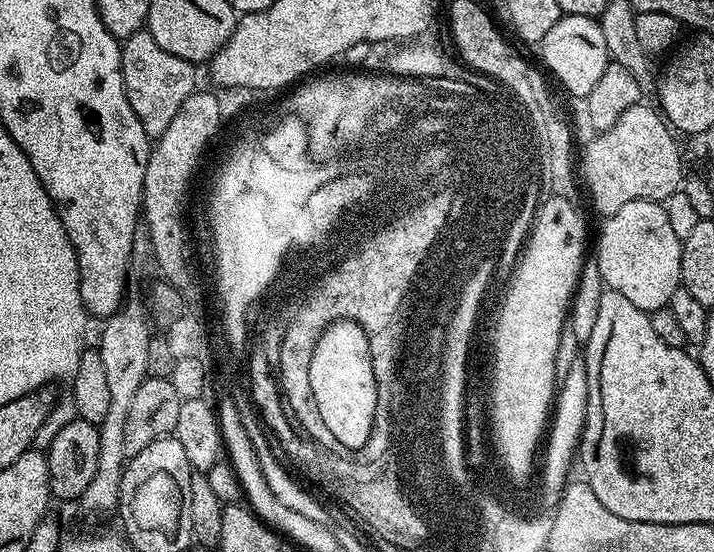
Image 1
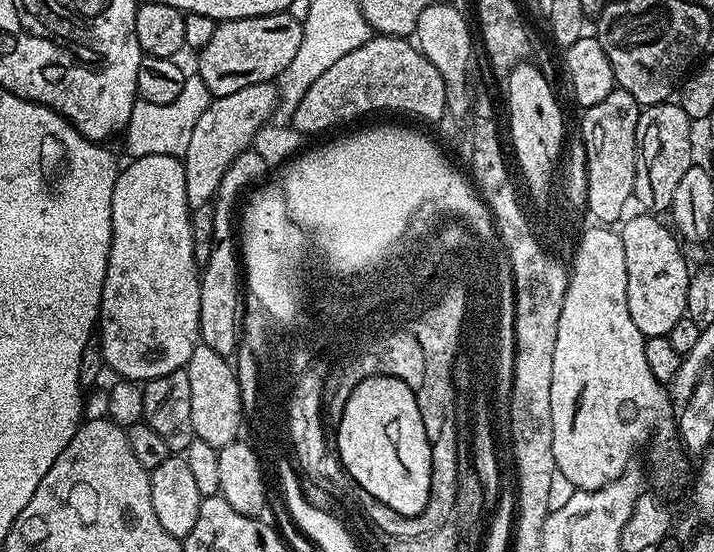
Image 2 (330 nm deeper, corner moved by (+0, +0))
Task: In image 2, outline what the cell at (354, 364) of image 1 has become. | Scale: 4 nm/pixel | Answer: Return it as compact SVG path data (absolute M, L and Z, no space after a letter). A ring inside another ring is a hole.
M397 376L388 380L368 380L368 384L360 382L360 389L354 390L346 402L334 441L336 455L352 481L378 502L385 503L390 510L406 516L418 515L431 494L431 446L418 402L410 386Z

